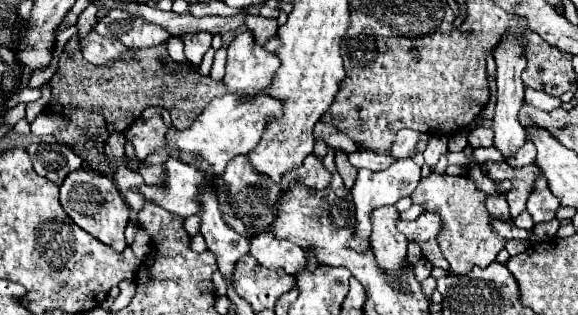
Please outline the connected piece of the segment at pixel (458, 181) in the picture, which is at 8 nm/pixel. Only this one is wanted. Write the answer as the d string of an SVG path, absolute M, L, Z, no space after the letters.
M432 172L428 178L422 178L418 188L412 192L412 202L420 204L426 212L434 212L440 216L440 232L438 246L444 258L450 262L450 274L466 274L474 264L488 266L494 262L496 254L506 246L508 240L498 238L490 224L490 214L486 210L486 194L476 188L476 182L468 176L450 176Z

